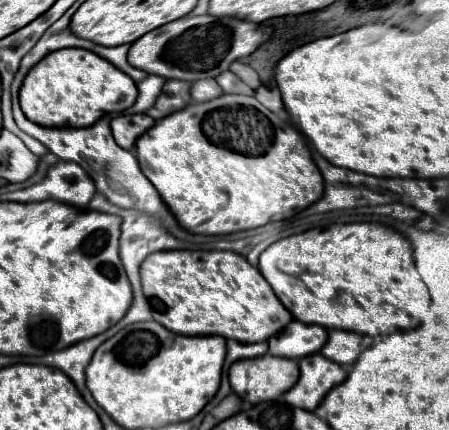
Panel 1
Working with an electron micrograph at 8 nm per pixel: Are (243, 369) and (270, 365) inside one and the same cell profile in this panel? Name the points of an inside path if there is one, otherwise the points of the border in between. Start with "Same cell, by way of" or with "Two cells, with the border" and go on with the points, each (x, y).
Same cell, by way of (248, 363)

